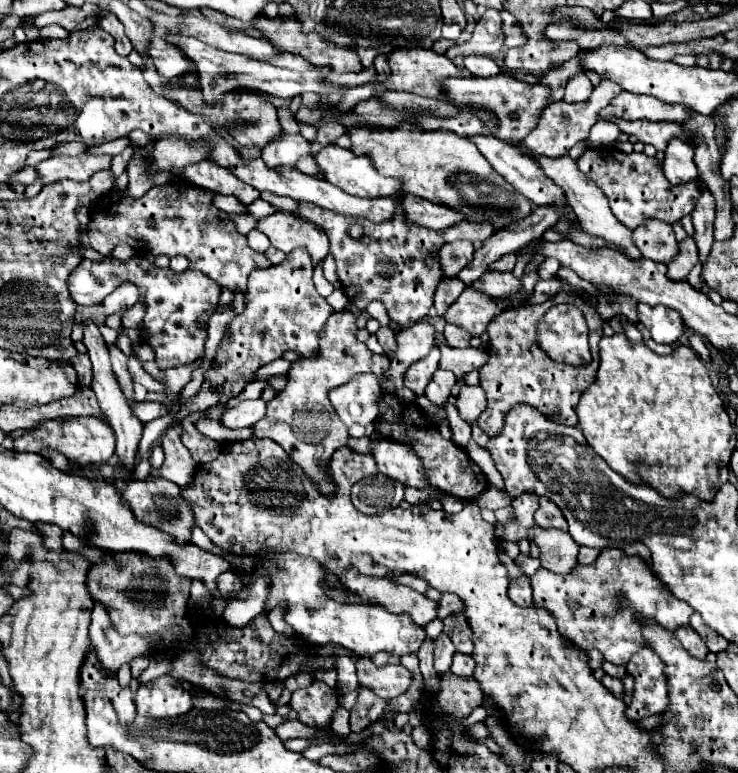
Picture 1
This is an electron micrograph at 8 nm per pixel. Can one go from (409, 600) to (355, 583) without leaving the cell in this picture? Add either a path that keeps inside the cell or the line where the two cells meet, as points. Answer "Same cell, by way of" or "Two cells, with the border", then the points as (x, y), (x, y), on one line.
Same cell, by way of (377, 588)

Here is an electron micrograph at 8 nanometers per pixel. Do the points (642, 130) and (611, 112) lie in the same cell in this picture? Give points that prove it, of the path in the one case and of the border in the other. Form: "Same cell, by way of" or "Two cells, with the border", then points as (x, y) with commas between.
Two cells, with the border (613, 121), (616, 119), (624, 119), (624, 121), (637, 121), (647, 119), (650, 121), (665, 121), (681, 124)

